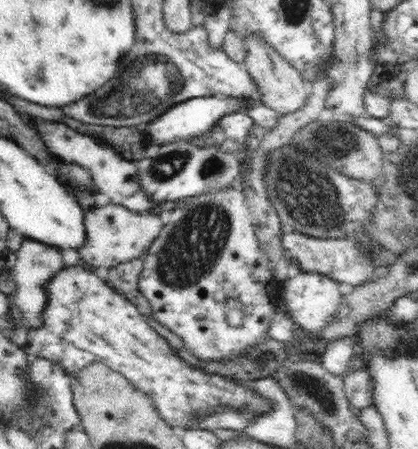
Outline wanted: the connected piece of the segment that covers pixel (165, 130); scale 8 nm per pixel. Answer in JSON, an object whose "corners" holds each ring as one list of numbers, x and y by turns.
{"corners":[[220,94,206,97,192,97,192,99,186,99,180,105,170,107,164,115,160,115,156,121,152,121,148,125,148,133,144,133,144,137,150,135,152,143,158,143,158,145,170,143,174,139,192,139,211,129,226,114,245,111,254,102,255,99,254,101,251,101,251,99,237,99,237,97,234,99,233,97,225,97]]}

